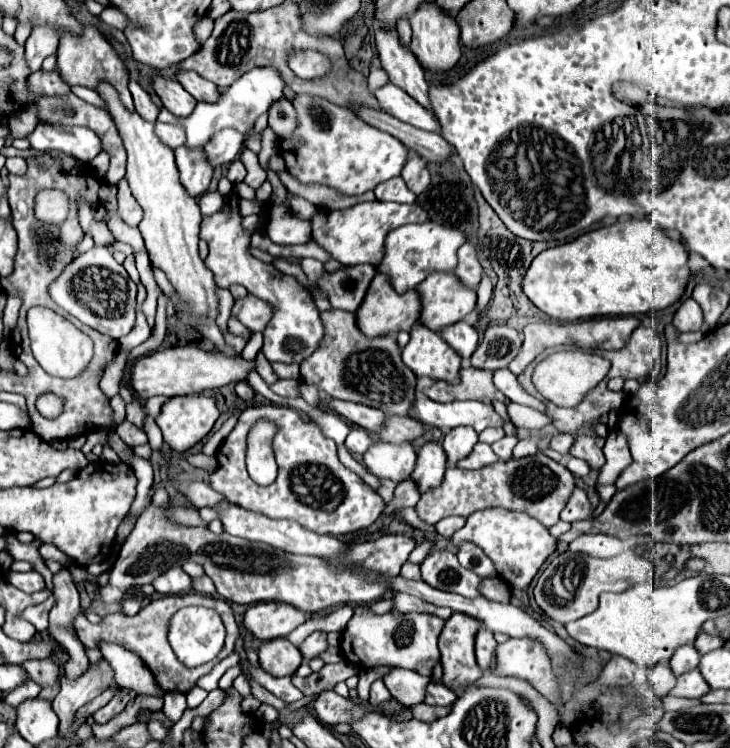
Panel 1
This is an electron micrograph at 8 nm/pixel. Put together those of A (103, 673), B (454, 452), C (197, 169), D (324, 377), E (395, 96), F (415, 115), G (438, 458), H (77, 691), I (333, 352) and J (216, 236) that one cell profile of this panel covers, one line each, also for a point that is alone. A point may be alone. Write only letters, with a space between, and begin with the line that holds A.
A H
B
C
D I
E F
G
J

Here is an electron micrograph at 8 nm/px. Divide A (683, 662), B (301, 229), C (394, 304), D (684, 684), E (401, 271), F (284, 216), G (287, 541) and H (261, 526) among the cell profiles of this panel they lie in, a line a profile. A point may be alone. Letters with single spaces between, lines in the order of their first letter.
A
B F
C
D
E
G H

